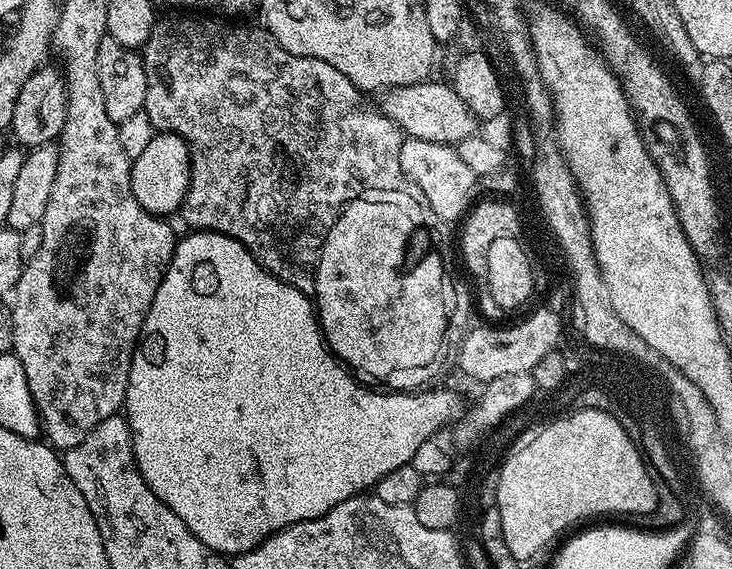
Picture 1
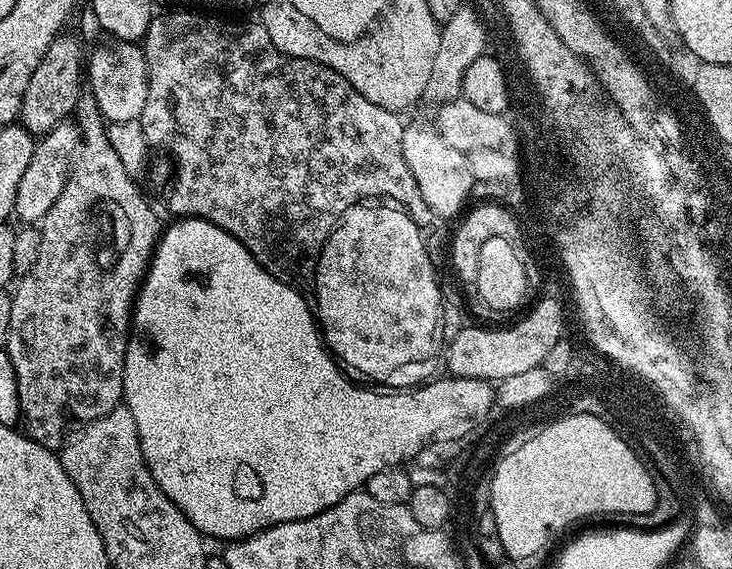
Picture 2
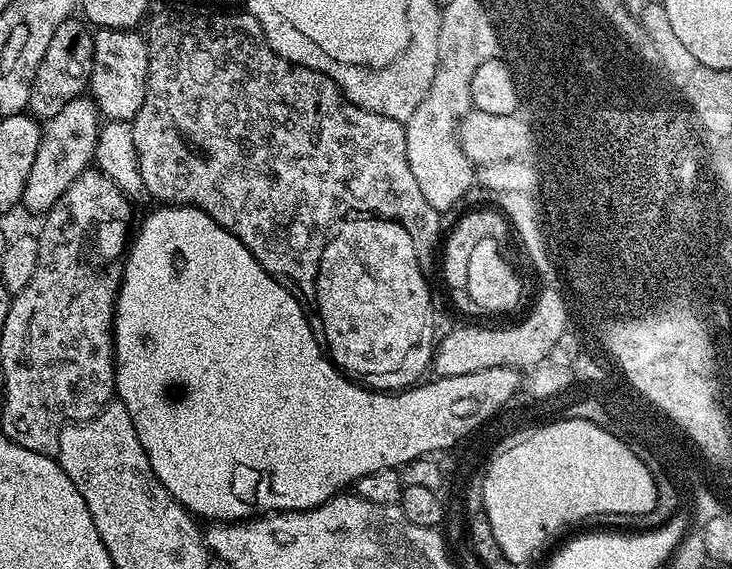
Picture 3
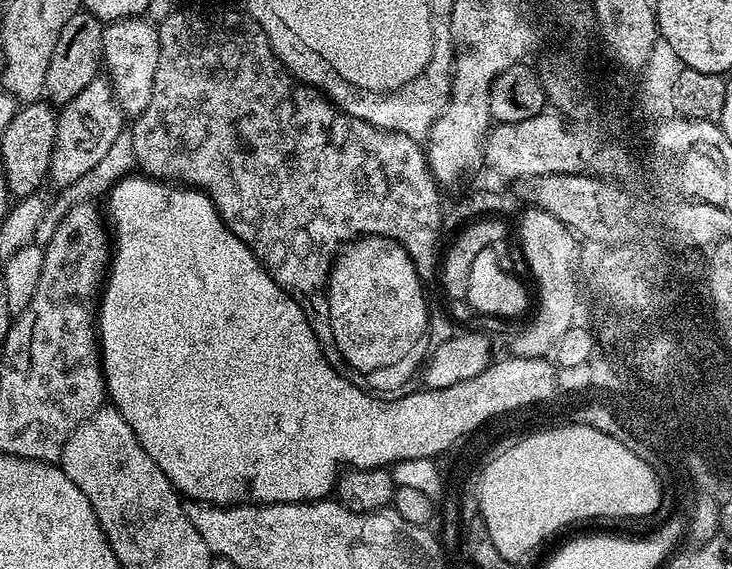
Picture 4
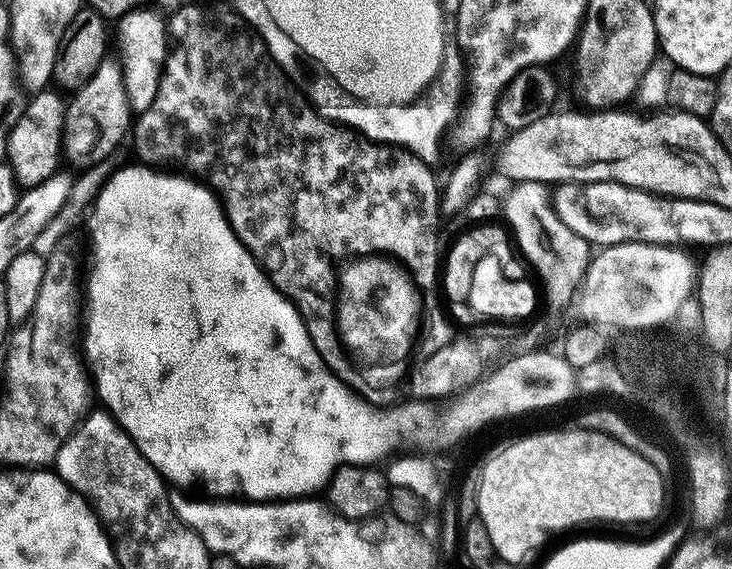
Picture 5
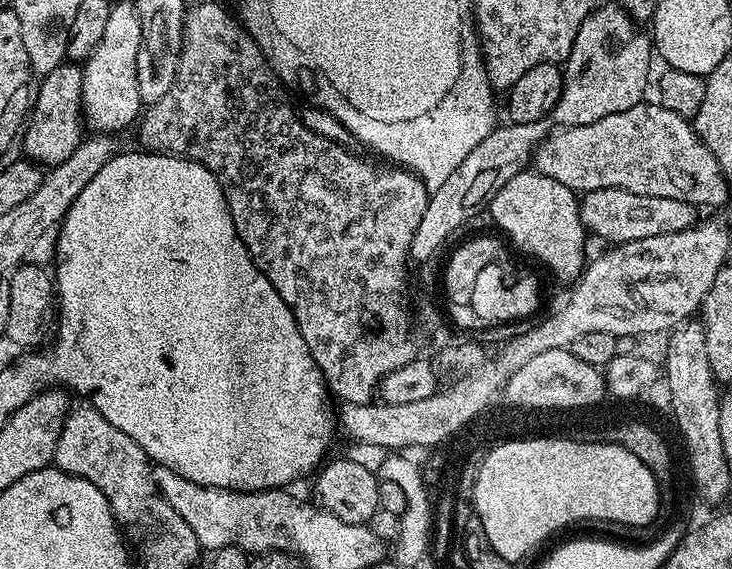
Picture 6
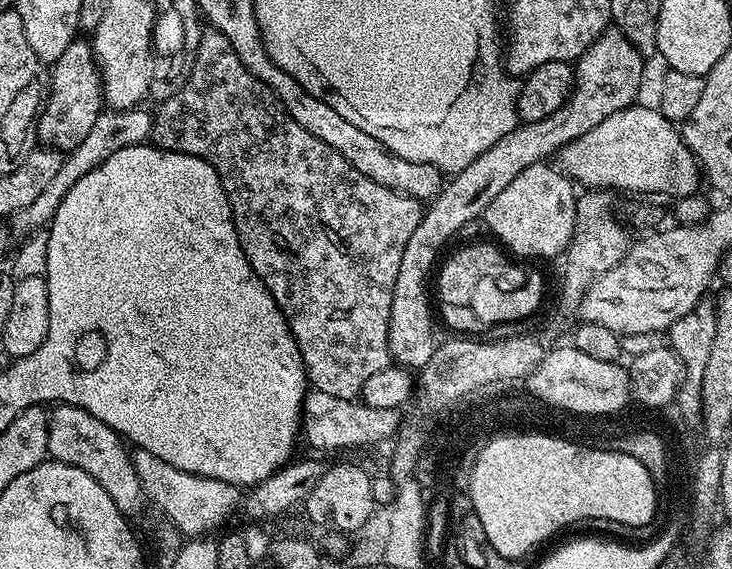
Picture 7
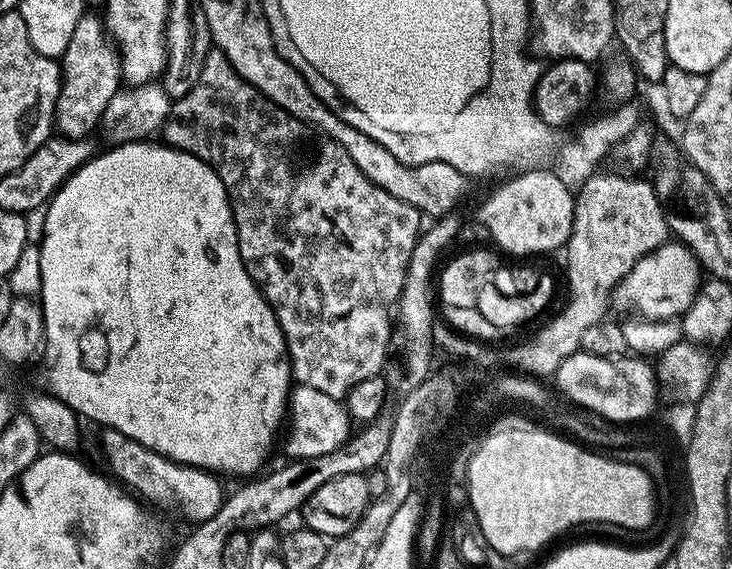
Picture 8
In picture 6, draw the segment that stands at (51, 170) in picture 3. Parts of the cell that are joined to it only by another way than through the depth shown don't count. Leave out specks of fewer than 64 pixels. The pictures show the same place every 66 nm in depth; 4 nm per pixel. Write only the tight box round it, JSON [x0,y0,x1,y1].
[80,3,142,134]

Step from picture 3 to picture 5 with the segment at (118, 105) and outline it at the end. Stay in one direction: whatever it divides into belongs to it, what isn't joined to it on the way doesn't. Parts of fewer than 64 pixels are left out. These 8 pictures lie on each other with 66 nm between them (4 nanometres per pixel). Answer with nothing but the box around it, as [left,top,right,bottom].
[114,6,170,113]

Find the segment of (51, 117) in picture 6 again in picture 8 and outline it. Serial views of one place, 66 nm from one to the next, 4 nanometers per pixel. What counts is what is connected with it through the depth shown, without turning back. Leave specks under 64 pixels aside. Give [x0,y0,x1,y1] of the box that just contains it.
[54,14,122,140]

